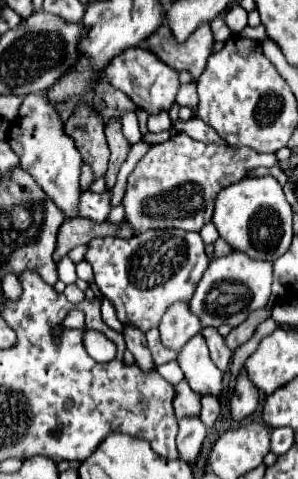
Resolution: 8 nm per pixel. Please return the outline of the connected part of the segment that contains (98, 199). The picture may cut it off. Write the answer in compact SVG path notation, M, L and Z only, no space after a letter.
M85 191L79 203L79 217L93 219L97 223L107 221L111 211L111 193L91 193Z

